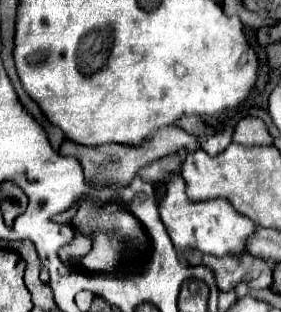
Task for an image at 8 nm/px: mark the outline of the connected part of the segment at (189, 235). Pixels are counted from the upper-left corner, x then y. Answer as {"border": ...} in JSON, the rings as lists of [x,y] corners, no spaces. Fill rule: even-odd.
{"border":[[[170,175],[170,179],[166,181],[166,197],[160,203],[160,217],[178,253],[196,249],[200,253],[214,257],[222,255],[242,257],[246,253],[246,241],[256,231],[256,225],[252,225],[248,217],[240,217],[240,213],[236,213],[232,205],[228,205],[228,201],[204,201],[204,203],[188,201],[184,193],[184,179],[180,175]]]}

